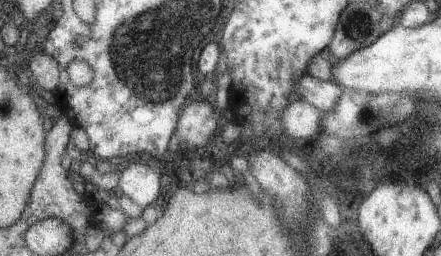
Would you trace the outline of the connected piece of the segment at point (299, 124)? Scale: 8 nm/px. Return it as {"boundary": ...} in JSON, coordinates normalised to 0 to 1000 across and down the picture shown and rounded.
{"boundary":[[[683,387],[642,418],[635,453],[639,516],[655,547],[696,539],[726,504],[728,434]]]}

